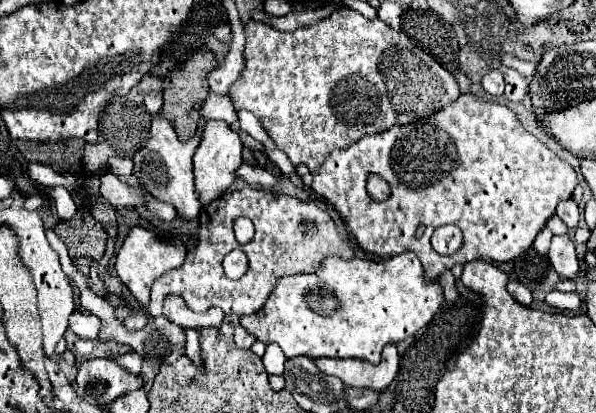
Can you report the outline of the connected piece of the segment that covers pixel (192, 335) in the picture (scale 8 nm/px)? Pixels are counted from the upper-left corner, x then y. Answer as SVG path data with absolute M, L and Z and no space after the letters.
M184 329L186 333L186 355L192 359L192 361L198 361L198 331L196 329Z

